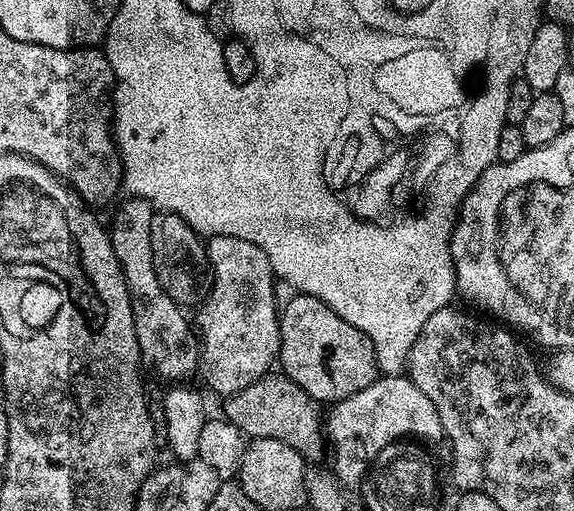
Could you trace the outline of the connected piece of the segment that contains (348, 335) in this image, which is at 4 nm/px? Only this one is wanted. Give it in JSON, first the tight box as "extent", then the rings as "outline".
{"extent":[277,293,380,403],"outline":[[[308,293],[291,295],[287,306],[282,306],[279,314],[277,361],[289,379],[296,381],[313,400],[320,403],[334,403],[345,399],[369,387],[380,376],[379,360],[375,357],[375,348],[369,338],[361,331],[357,331],[357,327],[345,323],[345,319],[341,319],[341,315],[330,309],[320,297],[310,297]]]}

